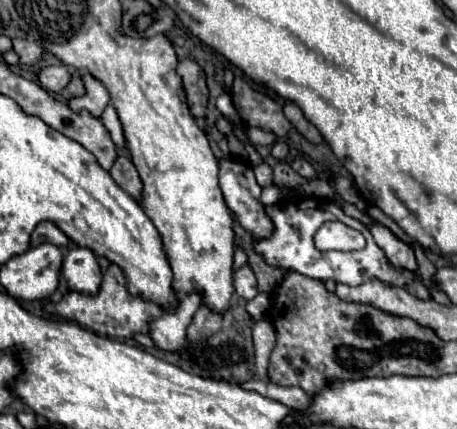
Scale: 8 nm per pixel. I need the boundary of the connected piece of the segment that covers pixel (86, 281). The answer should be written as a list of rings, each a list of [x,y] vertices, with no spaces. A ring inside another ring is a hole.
[[[70,248],[64,266],[62,266],[62,276],[68,284],[68,290],[76,292],[88,292],[96,294],[102,282],[102,272],[96,262],[96,256],[88,248]]]

